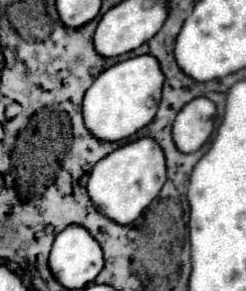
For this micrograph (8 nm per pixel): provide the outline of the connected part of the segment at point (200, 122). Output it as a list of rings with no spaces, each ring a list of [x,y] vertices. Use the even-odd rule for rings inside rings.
[[[194,98],[176,116],[172,124],[172,140],[180,152],[196,152],[212,134],[212,118],[216,106],[208,98]]]

